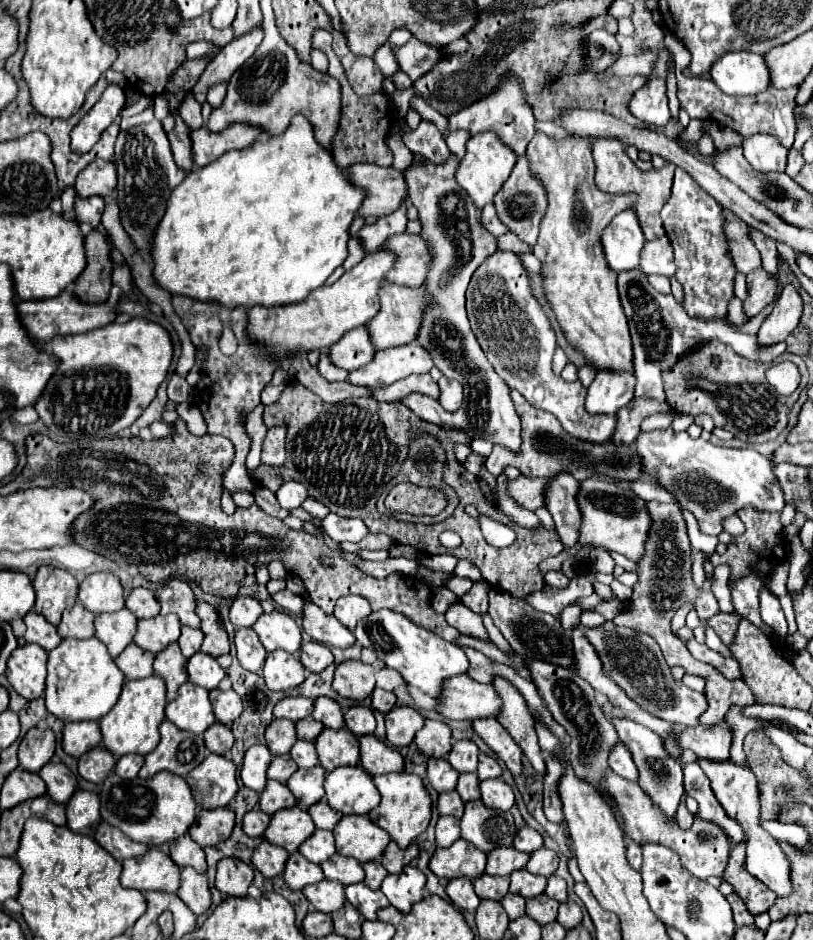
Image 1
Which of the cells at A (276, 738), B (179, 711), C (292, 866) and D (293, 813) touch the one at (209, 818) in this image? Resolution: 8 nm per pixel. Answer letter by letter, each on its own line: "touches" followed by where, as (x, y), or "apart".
A: apart
B: apart
C: apart
D: apart

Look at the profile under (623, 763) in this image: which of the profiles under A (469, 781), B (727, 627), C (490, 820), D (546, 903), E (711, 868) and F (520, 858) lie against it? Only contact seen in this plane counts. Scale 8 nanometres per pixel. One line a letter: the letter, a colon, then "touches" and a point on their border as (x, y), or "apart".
A: apart
B: apart
C: apart
D: apart
E: touches (622, 776)
F: apart

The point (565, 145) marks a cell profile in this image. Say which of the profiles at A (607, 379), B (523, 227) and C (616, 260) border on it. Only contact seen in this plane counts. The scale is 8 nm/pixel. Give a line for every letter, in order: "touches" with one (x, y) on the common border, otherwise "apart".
A: touches (614, 370)
B: touches (546, 195)
C: touches (601, 239)

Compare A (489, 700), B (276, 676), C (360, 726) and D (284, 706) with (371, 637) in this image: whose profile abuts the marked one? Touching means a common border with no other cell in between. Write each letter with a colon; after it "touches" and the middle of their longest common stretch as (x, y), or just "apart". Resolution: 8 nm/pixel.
A: touches (444, 684)
B: apart
C: apart
D: apart

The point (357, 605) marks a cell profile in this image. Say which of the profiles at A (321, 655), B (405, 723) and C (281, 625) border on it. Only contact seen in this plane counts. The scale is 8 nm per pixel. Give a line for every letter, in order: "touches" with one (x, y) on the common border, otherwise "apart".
A: apart
B: apart
C: apart

